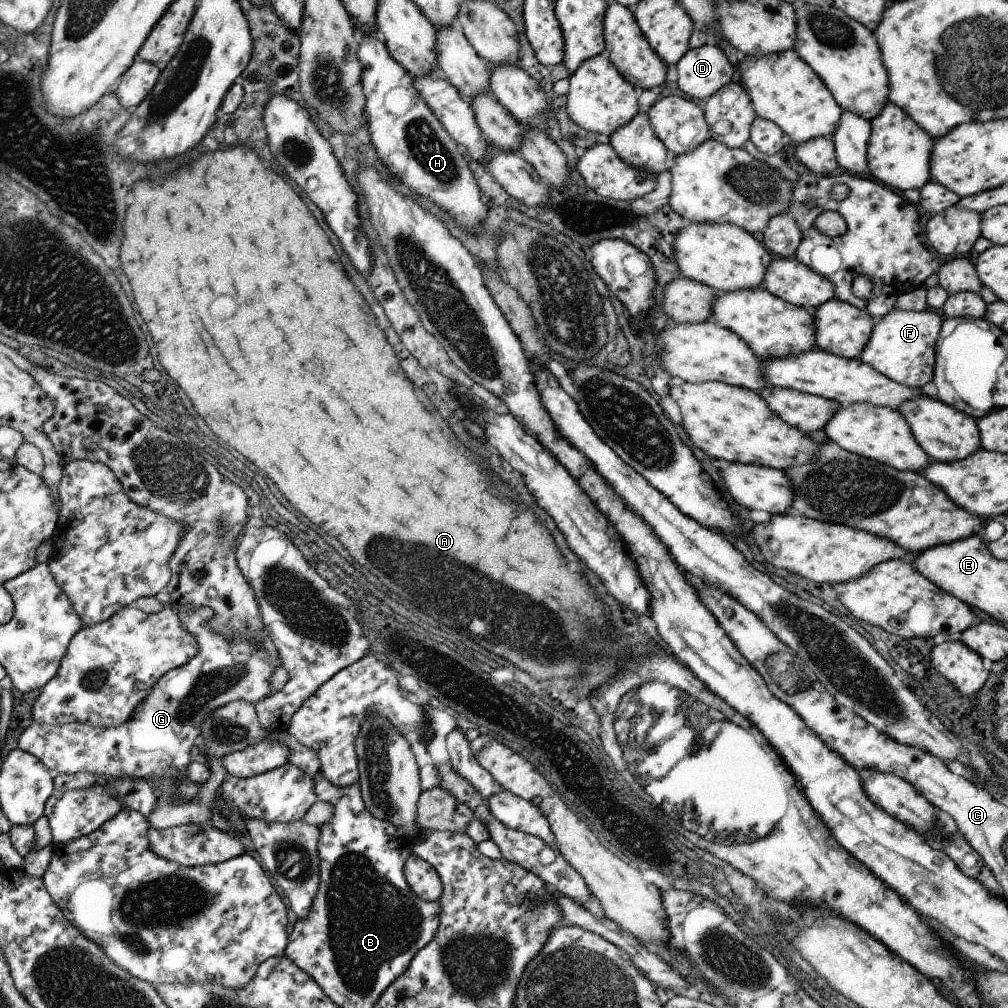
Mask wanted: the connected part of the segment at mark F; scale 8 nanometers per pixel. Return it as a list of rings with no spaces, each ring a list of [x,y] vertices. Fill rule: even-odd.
[[[895,308],[876,321],[872,336],[859,359],[894,382],[910,388],[923,388],[934,374],[936,341],[942,323],[940,316],[930,308],[920,312]]]

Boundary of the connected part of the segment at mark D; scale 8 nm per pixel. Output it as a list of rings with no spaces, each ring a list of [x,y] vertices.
[[[710,42],[689,48],[674,66],[671,76],[688,98],[704,100],[736,79],[736,67],[718,45]]]

